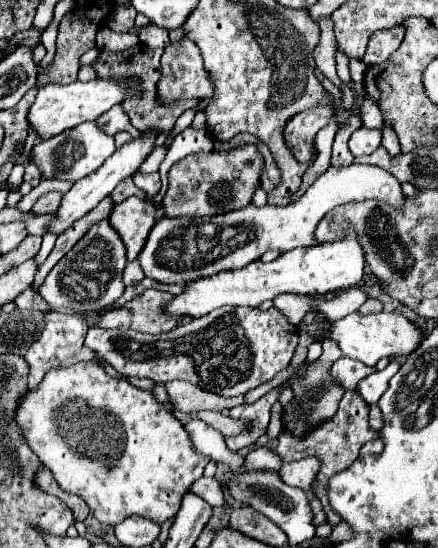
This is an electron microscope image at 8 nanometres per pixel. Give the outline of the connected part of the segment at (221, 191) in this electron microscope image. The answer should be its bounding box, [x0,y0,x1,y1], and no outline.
[161,146,263,216]

